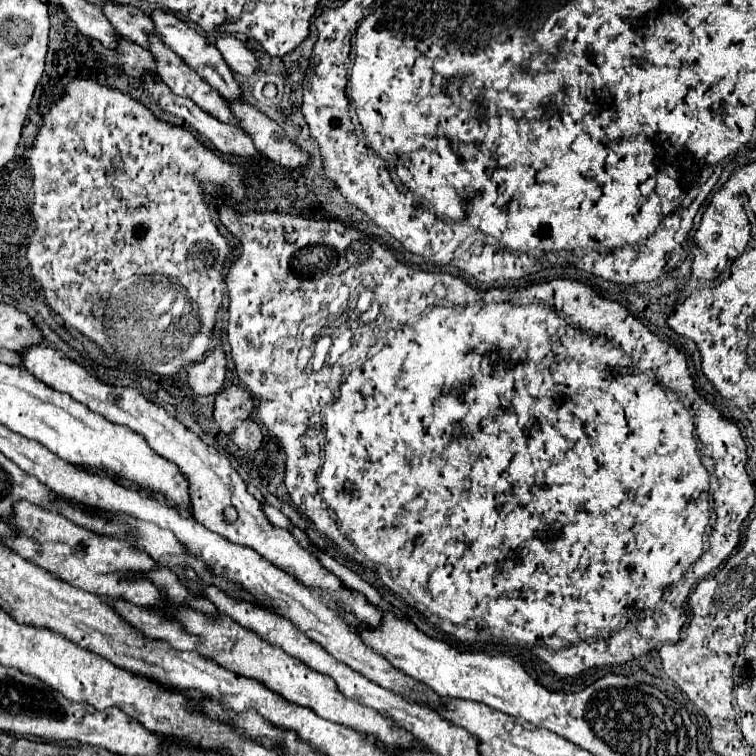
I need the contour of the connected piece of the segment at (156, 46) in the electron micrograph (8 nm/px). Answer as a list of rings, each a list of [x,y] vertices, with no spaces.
[[[149,35],[147,49],[153,55],[153,61],[157,63],[157,73],[175,95],[187,97],[213,117],[237,125],[227,101],[217,91],[213,91],[213,87],[207,81],[203,81],[195,71],[191,71],[171,49],[167,49],[161,43],[161,39],[157,39],[157,35]]]

